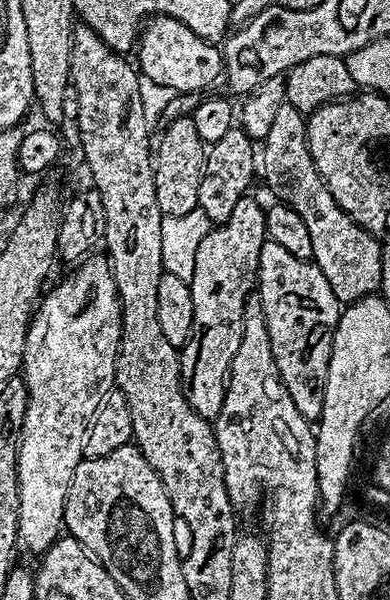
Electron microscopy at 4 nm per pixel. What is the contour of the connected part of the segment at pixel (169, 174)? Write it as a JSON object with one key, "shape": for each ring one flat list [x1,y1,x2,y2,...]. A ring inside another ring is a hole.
{"shape":[[180,116,163,125,160,145,154,148,154,194,158,194,158,206,163,216,188,215,198,206,198,186,202,186,206,145,198,138,191,116]]}

